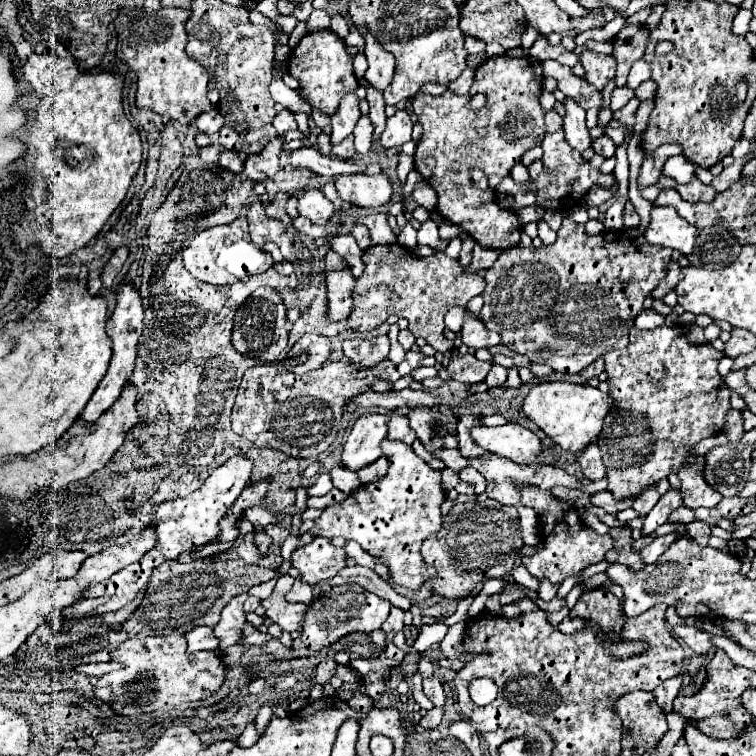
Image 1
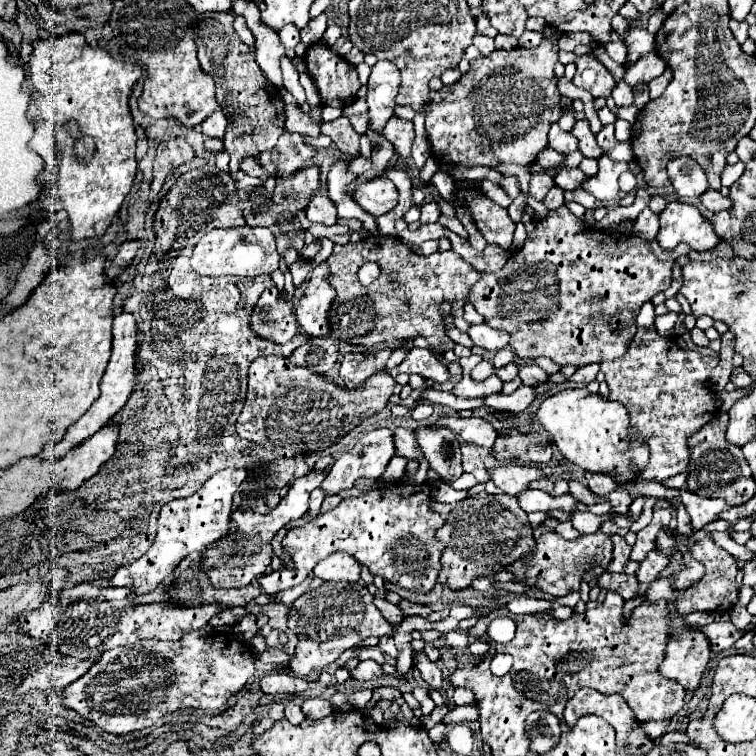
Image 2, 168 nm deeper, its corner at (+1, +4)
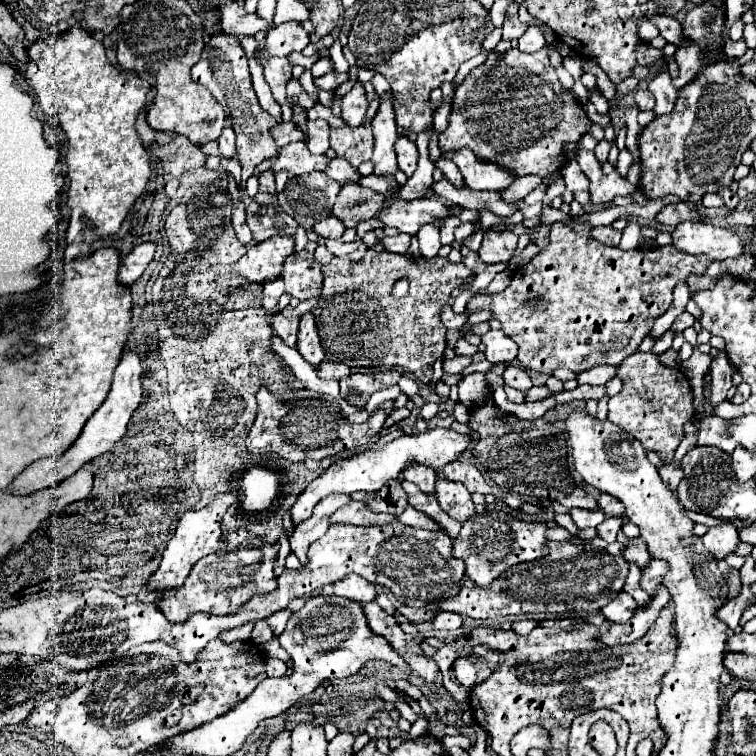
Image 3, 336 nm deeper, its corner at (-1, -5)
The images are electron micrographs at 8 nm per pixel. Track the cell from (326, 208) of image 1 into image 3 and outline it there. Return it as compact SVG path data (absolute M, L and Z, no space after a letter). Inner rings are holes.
M328 216L314 224L314 232L322 238L340 238L344 234L344 230L346 228L342 226L342 222L336 216Z

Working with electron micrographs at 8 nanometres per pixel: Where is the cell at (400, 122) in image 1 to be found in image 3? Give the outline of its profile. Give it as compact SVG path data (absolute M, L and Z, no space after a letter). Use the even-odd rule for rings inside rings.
M400 136L394 144L394 150L398 154L398 164L400 164L400 170L406 174L406 176L412 176L414 170L416 170L416 164L418 164L418 148L414 142L410 142L406 136Z

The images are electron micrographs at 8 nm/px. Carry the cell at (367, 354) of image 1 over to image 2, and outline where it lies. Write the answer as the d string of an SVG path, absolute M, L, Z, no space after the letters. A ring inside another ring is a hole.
M380 349L374 353L346 353L340 363L340 379L348 389L358 387L370 375L386 369L386 361L392 355L392 349Z

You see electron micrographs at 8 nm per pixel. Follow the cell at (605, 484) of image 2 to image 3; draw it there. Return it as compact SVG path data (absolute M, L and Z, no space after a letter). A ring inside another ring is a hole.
M602 494L598 506L604 510L606 516L624 516L624 504L618 498L612 498L610 494Z

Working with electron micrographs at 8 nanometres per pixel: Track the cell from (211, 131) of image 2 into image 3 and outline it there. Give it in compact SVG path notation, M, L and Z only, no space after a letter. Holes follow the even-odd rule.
M226 126L218 138L218 146L222 150L222 156L224 158L232 158L236 154L236 136L234 136L234 130L230 126Z

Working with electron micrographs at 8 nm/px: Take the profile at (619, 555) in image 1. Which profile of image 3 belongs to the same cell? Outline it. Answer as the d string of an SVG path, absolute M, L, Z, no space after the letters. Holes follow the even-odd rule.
M630 564L630 574L628 574L628 580L626 580L624 590L636 600L638 606L646 606L648 604L648 594L640 586L640 574L642 572L638 570L638 566L636 564Z

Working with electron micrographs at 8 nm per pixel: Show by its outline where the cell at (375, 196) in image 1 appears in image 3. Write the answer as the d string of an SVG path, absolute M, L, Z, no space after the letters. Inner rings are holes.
M424 198L412 202L394 202L394 206L382 210L380 220L384 222L384 226L394 226L404 234L416 236L424 224L440 226L440 220L444 220L450 214L452 214L450 202L440 206L440 202L428 202Z

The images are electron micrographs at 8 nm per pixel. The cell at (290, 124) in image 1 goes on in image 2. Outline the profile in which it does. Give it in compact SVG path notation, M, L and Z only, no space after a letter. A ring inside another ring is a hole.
M288 105L284 109L284 115L286 115L286 121L284 121L284 129L286 131L300 133L300 135L310 135L310 137L320 135L320 125L314 123L314 121L310 121L310 117L300 111L300 107Z

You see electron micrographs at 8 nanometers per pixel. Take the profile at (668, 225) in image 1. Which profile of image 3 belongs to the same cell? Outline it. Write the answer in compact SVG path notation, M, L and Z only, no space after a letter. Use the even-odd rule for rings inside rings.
M682 222L672 232L672 244L688 254L706 254L712 260L736 258L744 252L744 238L732 230L702 222Z

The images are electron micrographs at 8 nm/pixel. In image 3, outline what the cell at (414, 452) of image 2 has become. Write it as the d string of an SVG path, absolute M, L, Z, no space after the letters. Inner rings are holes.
M410 464L408 470L404 470L404 478L408 482L414 482L426 494L434 494L436 490L436 470L432 470L430 466Z

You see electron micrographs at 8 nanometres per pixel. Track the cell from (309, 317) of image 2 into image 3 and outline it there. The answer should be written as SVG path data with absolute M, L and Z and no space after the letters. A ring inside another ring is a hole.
M306 312L300 320L296 348L302 354L302 358L306 362L310 362L314 368L318 368L326 360L326 354L324 354L324 348L320 344L320 338L318 338L318 330L316 330L312 312Z

